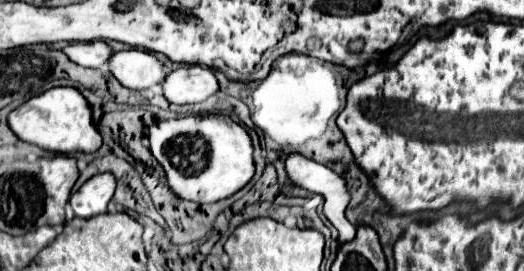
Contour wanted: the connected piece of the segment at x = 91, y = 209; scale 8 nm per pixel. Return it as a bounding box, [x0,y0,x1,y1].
[69,174,115,218]

